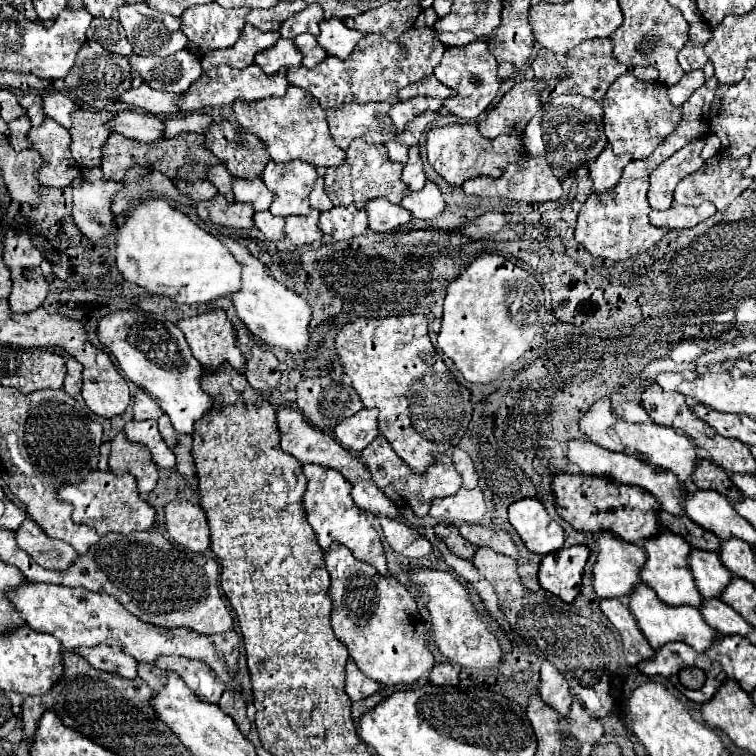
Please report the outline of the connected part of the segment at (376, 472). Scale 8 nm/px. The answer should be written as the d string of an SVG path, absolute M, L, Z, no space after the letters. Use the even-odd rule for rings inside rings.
M379 434L369 448L365 448L361 452L361 458L365 460L365 464L371 470L371 476L375 482L379 482L379 488L391 496L391 500L399 506L399 508L409 508L413 510L415 516L425 516L429 512L431 500L435 498L443 498L443 496L451 496L461 488L461 476L457 474L451 456L449 454L437 454L435 462L429 466L429 476L427 474L415 474L411 472L411 468L395 456L393 448L389 446L389 442L385 440L383 434Z

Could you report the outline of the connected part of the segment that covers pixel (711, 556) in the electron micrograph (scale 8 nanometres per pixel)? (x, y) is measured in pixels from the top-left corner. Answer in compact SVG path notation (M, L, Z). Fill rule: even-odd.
M693 548L689 554L689 570L703 598L719 598L733 576L715 552L701 552L699 548Z

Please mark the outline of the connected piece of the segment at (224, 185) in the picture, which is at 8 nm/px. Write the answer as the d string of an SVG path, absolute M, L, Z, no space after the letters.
M217 164L213 168L209 168L209 176L207 176L209 182L213 182L213 186L219 190L219 194L223 194L229 202L233 202L233 192L231 192L231 180L233 176L227 172L227 168L223 164Z

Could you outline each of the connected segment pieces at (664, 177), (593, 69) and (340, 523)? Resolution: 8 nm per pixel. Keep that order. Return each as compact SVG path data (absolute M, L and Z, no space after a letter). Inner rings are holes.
M693 140L691 144L683 146L675 152L669 160L665 160L657 170L651 174L651 188L649 188L649 204L655 210L667 210L673 202L673 190L691 172L697 172L703 166L703 158L699 156L703 150L705 140Z
M609 38L585 40L567 54L553 54L553 52L547 52L547 50L539 50L537 56L533 58L531 66L533 66L535 78L545 80L549 84L541 94L541 102L549 102L551 98L561 96L561 94L581 94L585 98L603 100L605 92L609 90L609 84L613 84L613 80L617 76L623 76L623 74L634 74L638 79L649 83L657 82L659 79L659 73L653 67L640 67L639 72L633 66L619 64L613 58L613 44L611 44Z
M305 464L303 472L307 476L307 490L303 496L303 508L305 508L307 522L311 524L311 528L317 534L319 546L323 550L327 550L331 546L331 542L339 542L339 544L347 546L357 560L363 560L363 562L375 566L379 574L387 576L389 572L387 572L385 552L383 552L379 534L369 524L365 512L361 508L357 508L357 504L353 504L351 484L335 468L325 468L321 464Z

